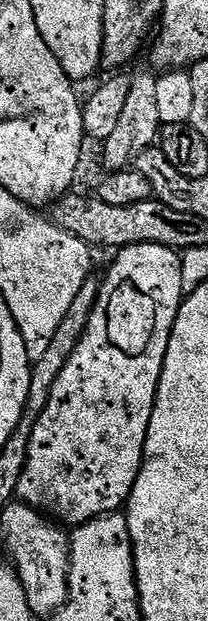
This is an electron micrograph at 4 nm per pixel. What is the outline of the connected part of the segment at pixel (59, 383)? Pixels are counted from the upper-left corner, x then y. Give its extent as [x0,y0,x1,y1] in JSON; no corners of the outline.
[17,243,186,527]

